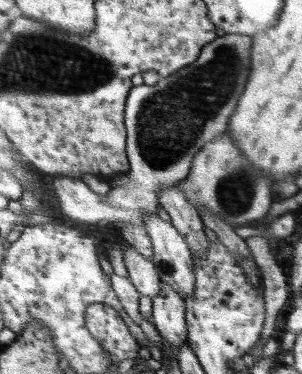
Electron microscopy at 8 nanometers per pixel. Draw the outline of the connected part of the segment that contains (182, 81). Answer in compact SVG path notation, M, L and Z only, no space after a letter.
M225 34L218 37L212 44L204 47L199 58L191 65L184 66L177 73L159 79L154 85L143 83L132 86L126 98L123 111L126 128L126 155L129 158L131 182L109 190L107 195L98 196L92 192L81 178L71 176L54 177L51 186L55 198L59 202L62 214L71 224L110 224L117 225L128 222L144 227L144 216L156 214L160 205L161 189L169 189L180 185L191 172L195 156L205 145L219 137L227 128L227 120L237 106L237 98L243 92L243 86L249 78L252 62L252 46L255 40L251 36L241 34Z

